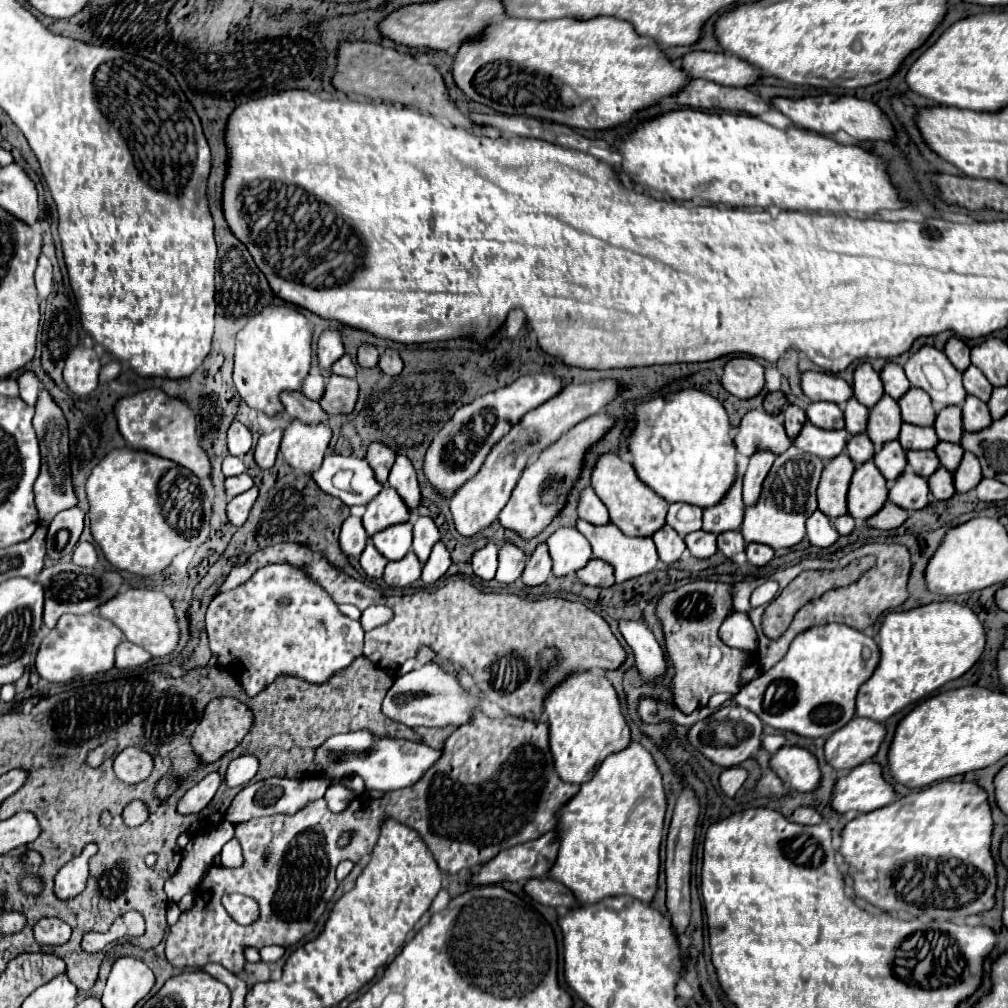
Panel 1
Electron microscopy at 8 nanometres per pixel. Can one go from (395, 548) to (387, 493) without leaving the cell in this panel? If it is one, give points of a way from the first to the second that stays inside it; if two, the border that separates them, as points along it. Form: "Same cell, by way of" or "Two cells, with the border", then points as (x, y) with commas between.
Two cells, with the border (370, 538), (374, 534), (380, 533), (380, 530), (388, 529), (388, 526), (400, 525), (402, 522), (409, 522), (413, 520)

